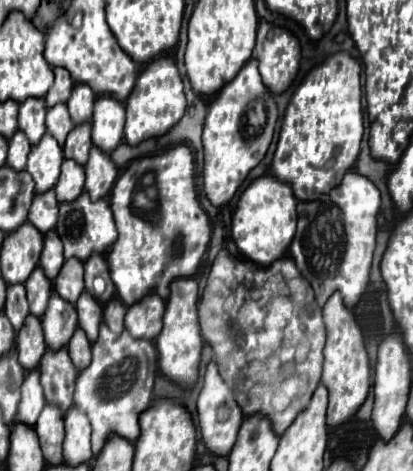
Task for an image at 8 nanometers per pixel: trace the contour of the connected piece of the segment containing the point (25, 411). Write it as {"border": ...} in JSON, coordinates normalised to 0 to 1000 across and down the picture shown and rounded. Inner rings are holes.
{"border":[[[63,786],[63,803],[53,811],[53,845],[44,858],[44,887],[48,896],[82,904],[92,892],[92,879],[102,875],[111,849],[107,849],[107,832],[97,820],[97,794],[92,786]]]}

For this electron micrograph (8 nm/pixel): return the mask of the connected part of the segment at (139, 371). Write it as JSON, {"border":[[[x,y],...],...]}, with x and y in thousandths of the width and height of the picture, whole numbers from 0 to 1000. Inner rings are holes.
{"border":[[[247,684],[242,713],[223,730],[223,769],[189,794],[179,862],[208,875],[223,900],[223,960],[237,964],[266,921],[291,921],[305,934],[324,938],[339,921],[334,883],[368,849],[368,820],[378,798],[383,747],[368,722],[320,718],[310,701],[291,713],[276,713],[271,701]],[[363,786],[363,815],[358,815]]]}

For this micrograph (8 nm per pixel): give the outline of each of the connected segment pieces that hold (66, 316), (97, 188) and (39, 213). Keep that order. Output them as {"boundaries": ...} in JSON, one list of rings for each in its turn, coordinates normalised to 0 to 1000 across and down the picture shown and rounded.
{"boundaries":[[[[126,616],[116,654],[102,671],[102,696],[107,696],[107,718],[111,718],[116,739],[140,743],[160,735],[184,692],[189,692],[184,650],[160,641],[136,616]]],[[[237,310],[218,314],[218,335],[208,344],[208,408],[218,412],[218,420],[237,425],[237,420],[257,420],[281,386],[286,374],[286,357],[276,348],[276,340],[237,318]]],[[[131,399],[111,403],[111,412],[87,412],[82,429],[73,437],[73,463],[68,463],[102,497],[116,488],[131,488],[140,467],[140,425],[131,412]]]]}

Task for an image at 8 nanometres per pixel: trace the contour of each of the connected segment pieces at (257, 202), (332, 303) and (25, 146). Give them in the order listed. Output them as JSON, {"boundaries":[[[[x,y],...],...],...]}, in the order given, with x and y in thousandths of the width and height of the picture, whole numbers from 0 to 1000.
{"boundaries":[[[[668,374],[620,378],[581,416],[571,450],[562,459],[562,505],[576,531],[610,556],[649,565],[673,552],[707,514],[717,488],[717,416],[702,386],[683,386]]],[[[809,620],[785,645],[789,735],[785,735],[785,786],[780,815],[794,824],[794,904],[838,896],[886,849],[896,824],[896,777],[881,739],[881,713],[857,679],[857,667],[833,650],[828,628]]],[[[39,276],[39,285],[19,301],[19,352],[34,361],[63,357],[63,331],[73,323],[73,301],[53,276]]]]}

